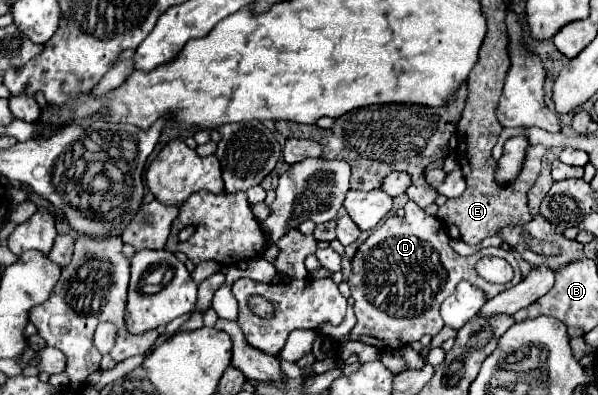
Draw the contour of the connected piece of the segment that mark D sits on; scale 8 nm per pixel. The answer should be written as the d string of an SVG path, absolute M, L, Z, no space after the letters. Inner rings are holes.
M413 200L405 204L405 216L389 216L357 250L353 270L349 276L351 296L355 300L357 326L351 340L361 340L377 348L401 348L419 340L423 334L435 336L441 330L439 306L451 296L459 282L467 280L485 292L491 300L499 292L519 284L521 270L511 252L503 248L481 248L477 254L465 258L449 246L449 234L441 220L427 216ZM483 256L501 256L515 268L515 278L507 284L491 284L475 272L475 262Z

